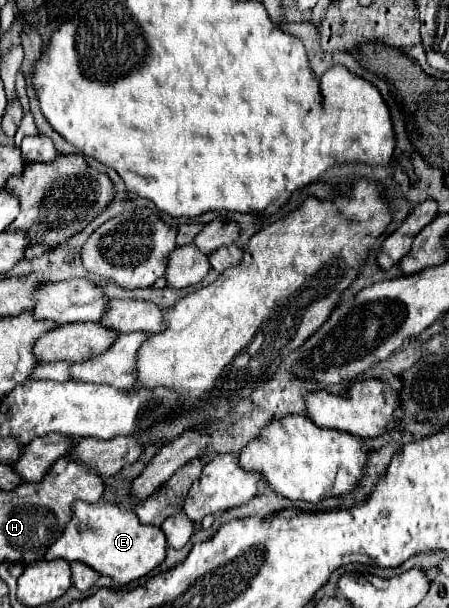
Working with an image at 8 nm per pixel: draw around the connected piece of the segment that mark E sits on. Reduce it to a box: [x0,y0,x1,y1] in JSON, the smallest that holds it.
[46,501,166,585]

